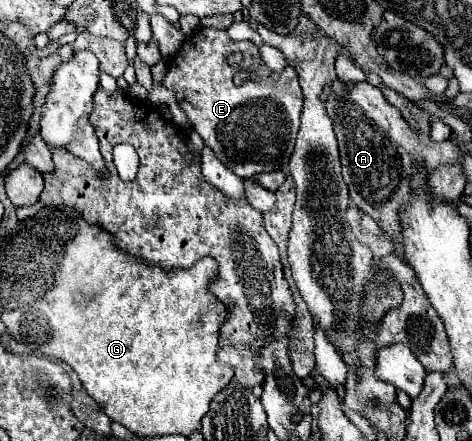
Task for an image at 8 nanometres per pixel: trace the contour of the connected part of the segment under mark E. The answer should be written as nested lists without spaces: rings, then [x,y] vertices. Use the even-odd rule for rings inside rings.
[[[200,28],[190,38],[184,40],[180,52],[168,62],[168,70],[162,78],[162,86],[176,92],[178,106],[186,112],[192,128],[196,134],[204,136],[204,146],[210,148],[220,162],[226,164],[236,176],[242,180],[252,178],[260,172],[276,172],[276,170],[288,170],[288,160],[294,148],[296,132],[300,126],[300,112],[302,112],[302,90],[298,84],[296,70],[288,64],[284,72],[276,74],[260,60],[258,48],[244,40],[244,42],[232,42],[226,36],[226,30],[214,30],[214,28]],[[232,52],[242,52],[244,58],[240,64],[230,64],[228,56]],[[240,68],[254,70],[252,80],[244,82],[242,86],[234,86],[232,76]]]

